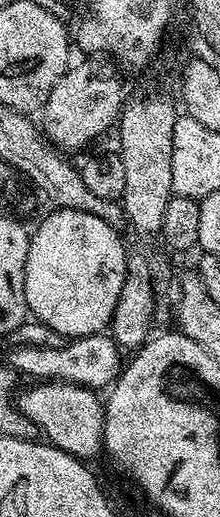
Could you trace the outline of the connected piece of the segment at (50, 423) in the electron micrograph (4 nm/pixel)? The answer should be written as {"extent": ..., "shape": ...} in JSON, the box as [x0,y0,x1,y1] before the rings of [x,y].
{"extent":[17,381,105,461],"shape":[[[39,381],[20,394],[17,406],[20,412],[43,430],[42,438],[52,447],[60,447],[68,451],[77,459],[91,461],[98,451],[104,450],[103,446],[103,412],[105,403],[98,399],[96,392],[90,387],[79,387],[75,383],[62,381]]]}

